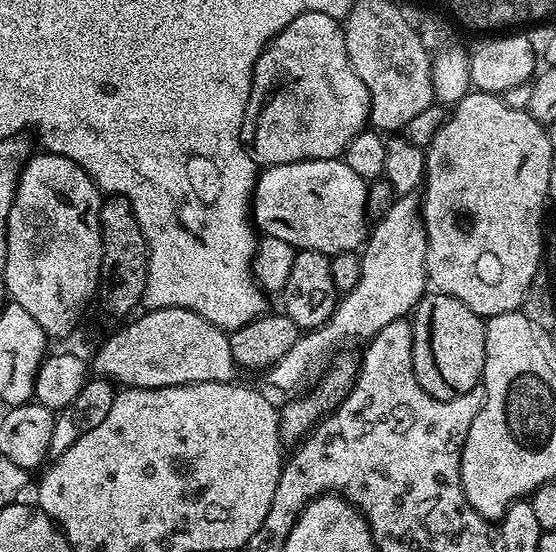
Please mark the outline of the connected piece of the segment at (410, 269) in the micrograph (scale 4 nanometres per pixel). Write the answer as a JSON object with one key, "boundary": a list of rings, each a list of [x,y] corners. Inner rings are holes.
{"boundary":[[[415,192],[405,193],[397,196],[393,201],[390,211],[382,215],[371,226],[360,253],[362,263],[362,275],[358,275],[358,287],[354,287],[346,294],[343,294],[336,302],[336,309],[330,315],[330,319],[317,329],[309,329],[299,337],[273,365],[266,370],[268,381],[276,389],[296,389],[304,384],[308,378],[310,381],[319,378],[323,374],[330,356],[328,352],[344,345],[347,341],[367,342],[376,336],[386,323],[394,323],[407,318],[415,310],[416,304],[421,297],[425,296],[428,285],[428,272],[426,271],[426,231],[424,230],[424,214],[422,212],[422,201]]]}

